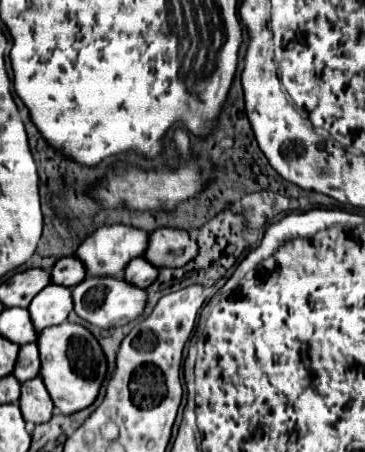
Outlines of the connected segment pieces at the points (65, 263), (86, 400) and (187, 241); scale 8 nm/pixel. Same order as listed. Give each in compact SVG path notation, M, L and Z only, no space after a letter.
M75 256L61 258L51 268L51 282L53 284L61 284L61 286L67 286L67 288L73 288L83 278L85 278L83 264L79 264L79 260L75 260Z
M63 322L61 326L51 326L43 330L37 338L39 354L41 354L41 378L45 382L47 392L51 394L53 404L63 414L73 414L77 410L83 410L93 404L93 400L99 394L99 386L105 378L107 362L105 356L93 338L93 334L71 322Z
M159 228L149 234L143 258L155 268L179 268L197 254L195 240L187 232L175 228Z

